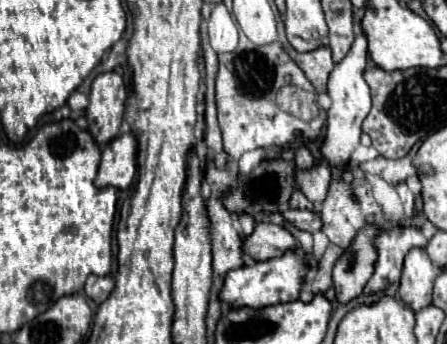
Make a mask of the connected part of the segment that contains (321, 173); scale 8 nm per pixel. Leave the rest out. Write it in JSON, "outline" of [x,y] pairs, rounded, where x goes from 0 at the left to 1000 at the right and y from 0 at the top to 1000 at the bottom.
{"outline":[[[709,477],[696,494],[660,494],[660,523],[696,587],[718,593],[732,576],[740,541],[740,494],[732,477]]]}

